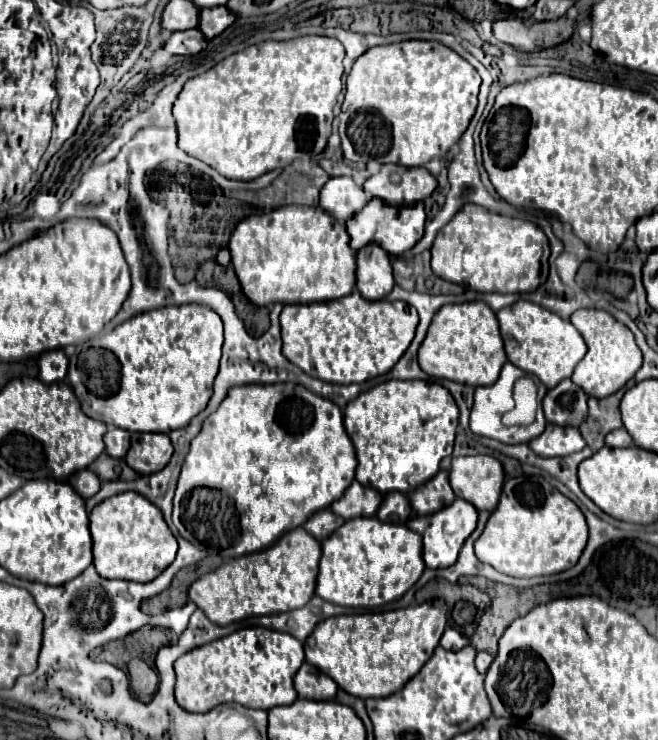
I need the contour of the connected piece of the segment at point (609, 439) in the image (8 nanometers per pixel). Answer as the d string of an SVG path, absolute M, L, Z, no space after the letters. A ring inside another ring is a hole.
M618 428L606 436L606 446L610 448L626 448L632 446L632 438L624 428Z

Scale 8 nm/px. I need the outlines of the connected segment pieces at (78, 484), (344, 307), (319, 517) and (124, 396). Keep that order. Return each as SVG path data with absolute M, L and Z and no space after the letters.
M78 470L68 478L68 484L82 496L90 498L100 490L100 478L90 470Z
M358 290L350 292L348 296L328 302L310 302L310 304L286 304L280 314L282 324L282 352L284 356L300 366L308 376L332 382L332 384L356 384L386 374L406 352L410 346L416 326L418 326L418 312L414 306L406 302L390 302L390 300L364 300Z
M322 510L322 512L316 512L314 516L310 516L310 520L306 520L304 524L304 530L308 534L312 534L316 540L322 540L324 536L332 534L344 520L334 516L330 510Z
M200 304L142 312L108 334L76 346L68 384L86 416L130 432L172 432L200 414L210 396L222 356L222 320Z

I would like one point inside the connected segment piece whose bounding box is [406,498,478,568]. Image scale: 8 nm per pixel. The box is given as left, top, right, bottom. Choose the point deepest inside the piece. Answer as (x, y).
(443, 533)

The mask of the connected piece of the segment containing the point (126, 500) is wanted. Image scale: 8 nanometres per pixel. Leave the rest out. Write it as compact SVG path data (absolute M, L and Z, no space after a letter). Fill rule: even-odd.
M122 492L106 498L90 512L94 568L102 578L150 582L174 562L178 542L162 518L162 512L138 492Z

